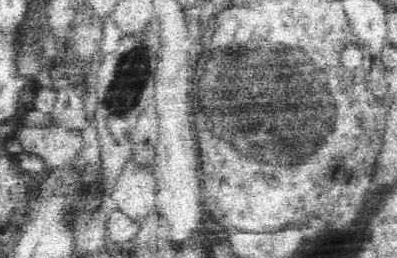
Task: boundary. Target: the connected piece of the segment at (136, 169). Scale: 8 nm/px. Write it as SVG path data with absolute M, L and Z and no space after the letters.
M131 158L116 181L112 200L120 211L141 224L143 218L155 210L155 178L152 165L150 163L140 164Z

